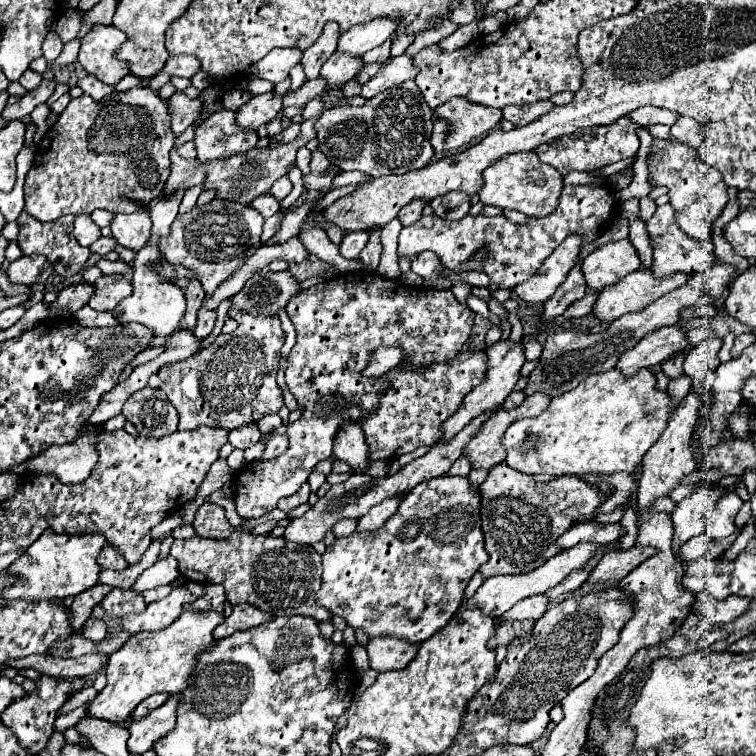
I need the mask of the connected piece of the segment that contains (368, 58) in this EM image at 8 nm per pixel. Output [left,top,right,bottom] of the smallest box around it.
[364,41,392,63]

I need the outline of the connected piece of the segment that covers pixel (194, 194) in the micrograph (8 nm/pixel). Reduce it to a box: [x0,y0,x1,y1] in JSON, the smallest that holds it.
[180,185,204,211]

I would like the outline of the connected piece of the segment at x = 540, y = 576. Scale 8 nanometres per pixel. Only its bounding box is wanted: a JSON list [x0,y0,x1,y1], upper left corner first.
[466,543,600,619]

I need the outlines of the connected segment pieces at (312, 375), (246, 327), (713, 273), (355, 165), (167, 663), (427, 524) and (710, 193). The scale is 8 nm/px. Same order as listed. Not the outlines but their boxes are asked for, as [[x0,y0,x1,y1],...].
[[232,273,474,519],[158,307,284,431],[524,259,736,397],[316,81,434,177],[86,611,224,723],[316,475,488,643],[648,139,728,241]]

